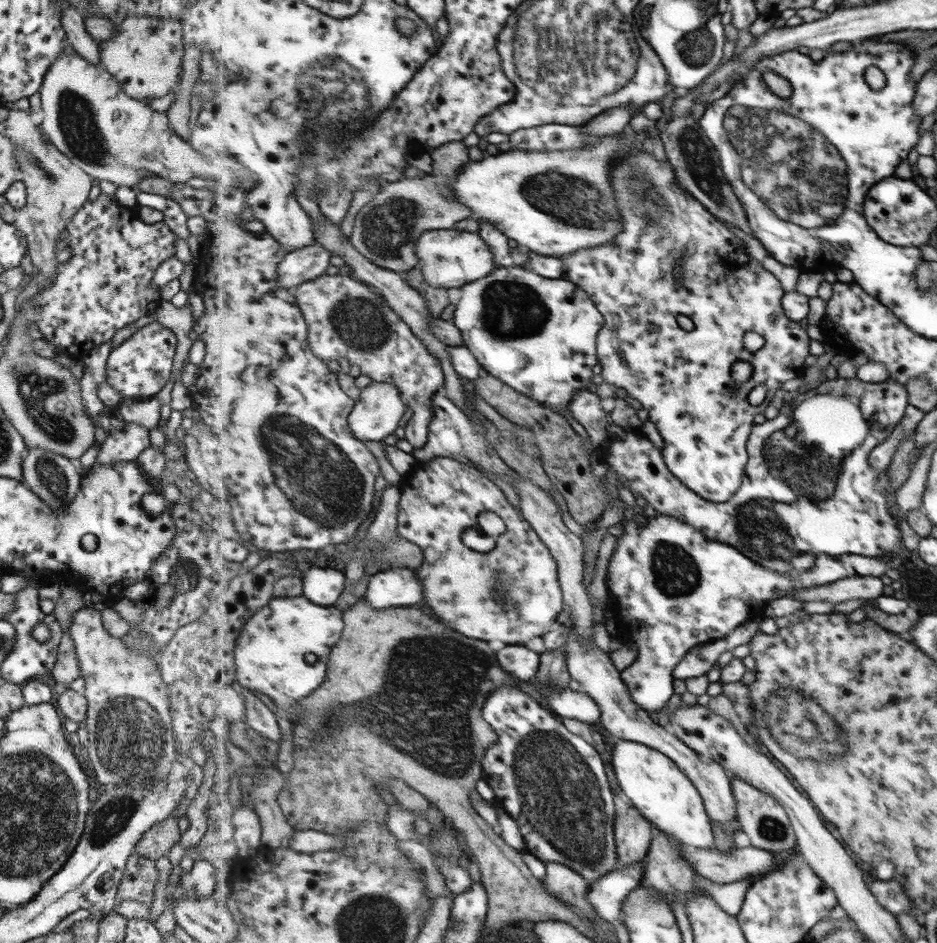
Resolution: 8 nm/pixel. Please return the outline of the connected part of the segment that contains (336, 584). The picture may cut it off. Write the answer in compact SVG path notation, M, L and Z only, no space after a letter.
M323 564L306 567L303 572L303 596L321 606L335 605L345 590L346 573L343 569Z

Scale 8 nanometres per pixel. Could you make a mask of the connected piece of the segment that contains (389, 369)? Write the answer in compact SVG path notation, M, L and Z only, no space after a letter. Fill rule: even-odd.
M337 273L334 276L325 274L293 287L292 291L308 321L308 342L313 352L326 363L344 357L349 363L357 365L361 374L373 381L395 384L406 404L413 410L411 419L405 426L405 439L414 449L423 448L429 442L429 425L434 417L433 397L440 392L444 393L445 390L446 374L441 359L425 347L425 342L388 305L381 292L367 283L358 281L351 274Z

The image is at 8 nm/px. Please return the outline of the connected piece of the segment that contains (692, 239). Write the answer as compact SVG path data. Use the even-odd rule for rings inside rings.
M637 151L637 152L636 152L636 153L627 153L627 154L625 154L625 156L624 156L624 158L623 158L623 156L619 156L619 157L621 157L621 158L622 158L622 159L621 159L621 160L620 160L620 162L615 162L615 163L618 163L618 164L616 164L616 165L615 165L615 166L613 166L613 172L611 172L611 186L613 186L613 194L615 194L615 200L617 200L617 204L619 204L619 210L621 210L621 220L623 220L623 232L621 232L621 234L617 234L617 240L613 240L613 242L609 242L609 245L597 245L597 246L596 246L596 247L595 247L595 248L582 248L582 249L581 249L581 252L575 252L575 254L573 254L573 256L563 256L563 258L553 258L553 256L541 256L541 255L539 255L539 254L535 254L535 252L532 252L532 251L531 251L531 250L530 250L530 251L529 251L529 262L527 262L527 264L525 264L525 266L524 266L524 267L523 267L523 268L524 268L524 269L526 269L526 270L529 270L529 271L532 271L532 272L535 272L535 273L536 273L536 274L539 274L539 275L540 275L540 276L543 276L543 277L546 277L546 278L549 278L549 279L563 279L563 280L573 280L573 282L574 282L574 283L575 283L575 284L576 284L576 285L577 285L577 286L579 286L579 288L582 288L582 289L585 289L585 292L588 292L588 295L589 295L589 296L590 296L590 297L592 297L592 299L593 299L593 302L594 302L594 303L595 303L595 304L596 304L596 307L597 307L597 308L598 308L598 309L600 309L600 311L601 311L601 312L602 312L602 313L604 313L604 319L605 319L605 320L606 320L606 321L605 321L605 324L604 324L604 328L603 328L603 329L602 329L602 330L601 330L601 331L600 331L600 335L599 335L599 340L598 340L598 342L597 342L597 352L598 352L598 355L599 355L599 362L600 362L600 364L601 364L601 366L602 366L602 372L601 372L601 375L602 375L602 378L603 378L603 382L605 382L605 383L609 383L609 384L614 384L614 385L615 385L615 386L617 386L617 387L619 387L619 388L623 388L623 389L624 389L624 390L625 390L625 391L626 391L626 392L627 392L627 393L628 393L628 394L629 394L629 395L630 395L630 396L631 396L631 397L633 397L633 398L635 398L635 399L636 399L636 400L638 400L638 401L639 401L639 402L640 402L640 404L641 404L641 405L642 405L642 408L645 408L645 409L647 409L647 410L648 410L648 414L649 414L649 419L650 419L650 420L651 420L651 421L652 421L652 422L653 422L653 423L654 423L654 424L655 424L655 425L656 425L656 426L657 426L657 430L659 430L659 434L661 434L661 437L662 437L662 438L663 438L663 441L664 441L664 444L665 444L665 445L664 445L664 449L663 449L663 453L664 453L664 459L665 459L665 462L666 462L666 463L667 463L667 464L668 464L668 468L669 468L669 470L671 470L671 473L672 473L672 474L675 474L675 477L677 477L677 478L679 478L679 480L682 480L682 481L684 481L684 483L685 483L685 484L686 484L686 485L687 485L687 486L688 486L688 487L689 487L689 488L691 488L691 489L693 489L693 490L694 490L694 491L695 491L695 492L697 492L697 493L698 493L698 495L699 495L699 496L702 496L702 497L705 497L705 500L711 500L711 501L713 501L713 502L715 502L715 503L722 503L722 502L727 502L727 501L731 501L731 500L732 500L732 498L733 498L733 495L735 495L735 494L736 494L736 492L737 492L737 491L738 491L738 490L739 490L739 487L740 487L740 486L741 486L741 485L742 485L742 483L743 483L743 480L744 480L744 473L745 473L745 470L746 470L746 468L747 468L747 467L748 467L748 462L749 462L749 459L750 459L750 456L749 456L749 453L748 453L748 440L749 440L749 437L750 437L750 436L751 436L751 435L752 435L752 430L753 430L753 429L754 429L754 426L755 426L755 425L756 425L756 422L755 422L755 419L756 419L756 416L757 416L757 414L763 414L763 412L765 412L765 408L767 408L767 407L768 407L768 406L770 406L770 405L771 405L771 404L773 404L773 402L776 402L776 398L777 398L777 397L778 397L778 396L780 396L780 391L779 391L779 388L781 388L781 386L783 386L783 384L785 384L785 382L787 382L787 380L792 380L792 381L793 381L793 382L794 382L794 383L797 383L797 382L798 382L798 381L799 381L799 380L800 380L800 379L801 379L801 377L802 377L802 376L803 376L803 374L805 374L805 369L806 369L806 367L805 367L805 358L807 358L807 356L809 356L809 354L810 354L810 352L811 352L811 349L810 349L810 346L811 346L811 343L812 343L812 342L813 342L813 340L811 340L811 338L809 338L809 336L807 336L807 330L805 330L805 329L803 329L803 328L801 328L801 327L799 327L799 326L798 326L798 324L799 324L799 323L797 323L797 322L796 322L796 321L794 321L794 320L791 320L791 319L790 319L790 318L789 318L789 317L788 317L788 316L787 316L787 315L786 315L786 314L785 314L785 313L784 313L784 305L783 305L783 300L784 300L784 294L785 294L785 293L786 293L786 292L785 292L785 290L783 290L783 286L781 286L781 281L780 281L780 280L779 280L779 278L777 278L777 277L775 277L775 274L771 274L771 272L769 272L769 270L765 270L765 268L763 268L763 264L761 264L761 262L759 262L759 260L755 260L755 258L753 258L753 256L751 256L751 254L749 254L749 252L747 252L747 245L746 245L746 244L745 244L745 241L743 241L743 240L741 240L741 238L739 238L739 236L735 236L735 234L733 234L733 232L731 232L731 230L729 230L729 228L727 228L727 226L723 226L723 224L721 224L721 222L719 222L719 220L717 220L717 218L715 218L715 216L714 216L714 215L713 215L713 214L712 214L712 212L709 212L709 210L708 210L708 209L707 209L707 208L706 208L706 207L705 207L705 206L704 206L704 205L703 205L703 204L702 204L702 203L701 203L701 202L700 202L700 201L699 201L699 200L697 200L697 198L696 198L696 197L693 197L693 196L692 196L692 194L691 194L691 193L689 193L689 192L688 192L688 191L687 191L687 190L686 190L686 189L683 189L683 188L682 188L682 185L681 185L681 184L680 184L680 181L679 181L679 180L678 180L678 178L677 178L677 175L676 175L676 168L675 168L675 167L674 167L674 166L673 166L673 165L672 165L672 164L671 164L671 163L670 163L670 162L669 162L669 160L666 160L666 161L661 161L661 160L657 160L657 158L655 158L655 156L653 156L653 154L652 154L652 153L651 153L651 151ZM677 260L681 260L681 265L683 265L683 271L685 271L685 276L684 276L684 280L683 280L683 282L681 282L681 284L680 284L680 280L679 280L679 279L677 279L677 278L676 278L676 277L675 277L675 274L673 274L673 271L675 271L675 265L677 265ZM677 316L687 316L687 317L688 317L688 318L689 318L689 319L691 319L691 320L692 320L692 322L693 322L693 324L694 324L694 329L693 329L693 330L691 330L691 331L690 331L690 332L687 332L687 330L683 330L683 328L681 328L681 326L679 326L679 322L675 322L675 318L677 318ZM747 332L755 332L755 333L757 333L757 334L758 334L758 335L759 335L759 336L761 336L761 337L762 337L762 338L763 338L763 340L765 340L765 344L764 344L764 345L763 345L763 347L762 347L762 348L761 348L761 349L760 349L760 350L757 350L757 351L755 351L755 352L750 352L750 351L749 351L749 350L746 350L746 349L745 349L745 348L744 348L744 347L743 347L743 346L745 346L745 342L743 342L743 336L745 336L745 334L747 334ZM737 361L749 361L749 362L750 362L750 363L751 363L751 364L752 364L752 365L753 365L753 368L754 368L754 371L753 371L753 376L752 376L752 377L751 377L751 380L750 380L750 381L749 381L749 382L747 382L747 384L743 384L743 385L742 385L742 388L739 388L739 389L737 389L737 393L736 393L736 394L728 394L728 388L729 388L729 386L735 386L735 382L734 382L734 380L733 380L733 375L732 375L732 368L733 368L733 365L734 365L734 363L735 363L735 362L737 362ZM759 384L763 384L763 385L764 385L764 386L765 386L765 388L767 388L767 395L766 395L766 397L765 397L765 399L764 399L764 401L763 401L763 402L762 402L762 403L761 403L761 404L759 404L759 405L756 405L756 406L753 406L753 404L749 404L749 394L751 394L751 390L753 390L753 388L757 388L757 386L759 386Z

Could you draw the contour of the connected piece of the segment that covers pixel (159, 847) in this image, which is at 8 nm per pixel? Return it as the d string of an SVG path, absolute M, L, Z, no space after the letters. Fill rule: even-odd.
M170 817L153 825L148 831L143 832L134 846L134 851L152 861L166 856L169 848L179 840L182 833L177 828L177 822L176 818Z

